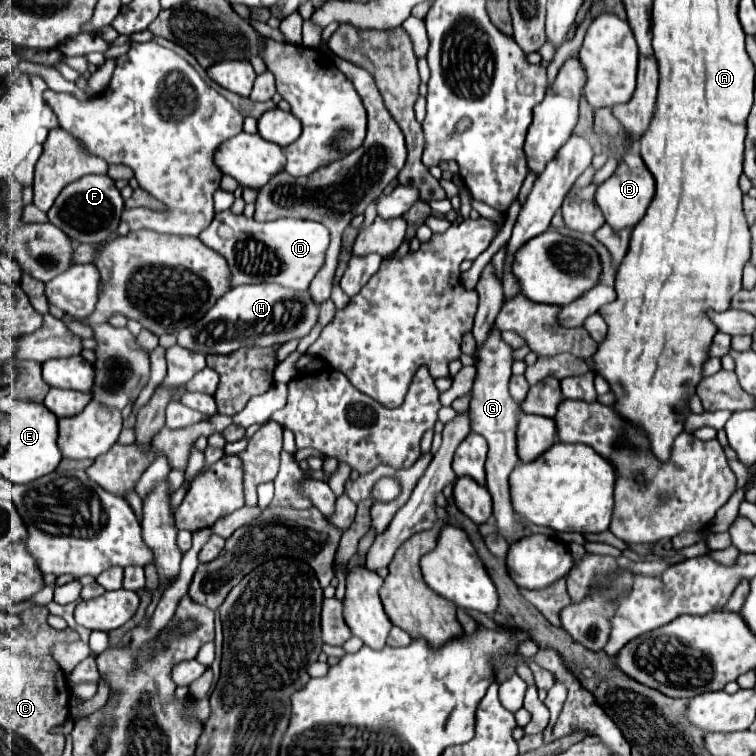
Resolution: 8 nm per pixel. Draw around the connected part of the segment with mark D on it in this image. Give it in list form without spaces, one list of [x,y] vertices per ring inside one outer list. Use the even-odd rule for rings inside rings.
[[[232,210],[216,212],[210,228],[200,234],[200,240],[222,254],[232,270],[232,286],[272,282],[292,290],[308,290],[310,282],[324,266],[330,246],[330,232],[324,224],[312,220],[278,218],[274,222],[256,222]]]

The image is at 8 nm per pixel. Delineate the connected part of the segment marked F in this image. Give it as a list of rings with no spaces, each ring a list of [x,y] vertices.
[[[90,174],[64,186],[54,206],[48,210],[48,220],[74,242],[106,242],[116,236],[122,210],[124,200],[118,188],[114,186],[114,180],[110,176]]]

